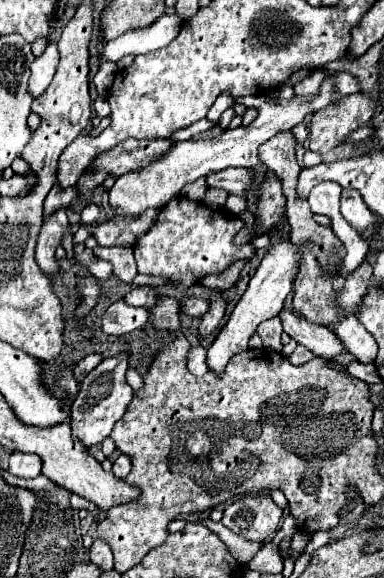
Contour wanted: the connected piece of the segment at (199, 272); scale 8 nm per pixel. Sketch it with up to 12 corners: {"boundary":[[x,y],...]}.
{"boundary":[[176,196],[136,242],[138,272],[188,290],[256,254],[244,220]]}

